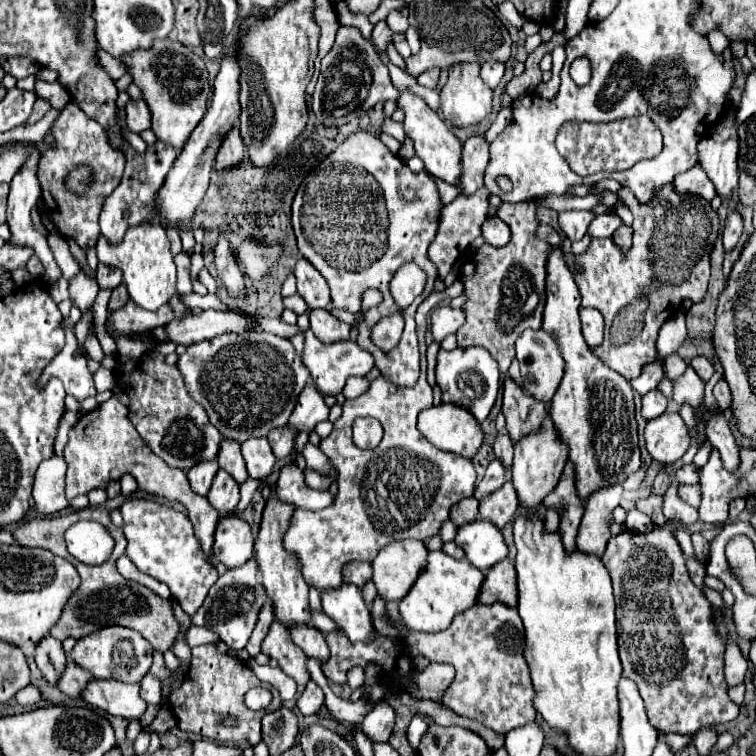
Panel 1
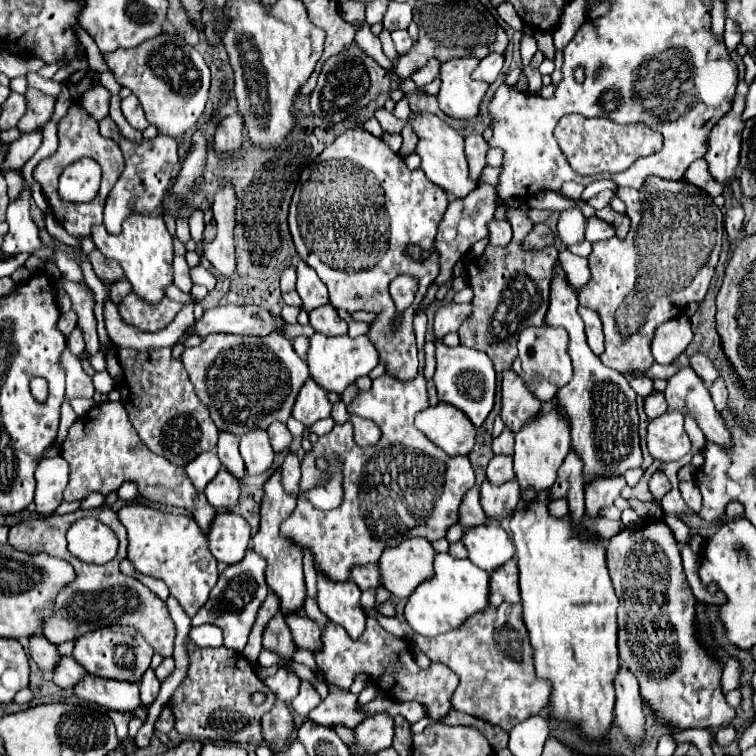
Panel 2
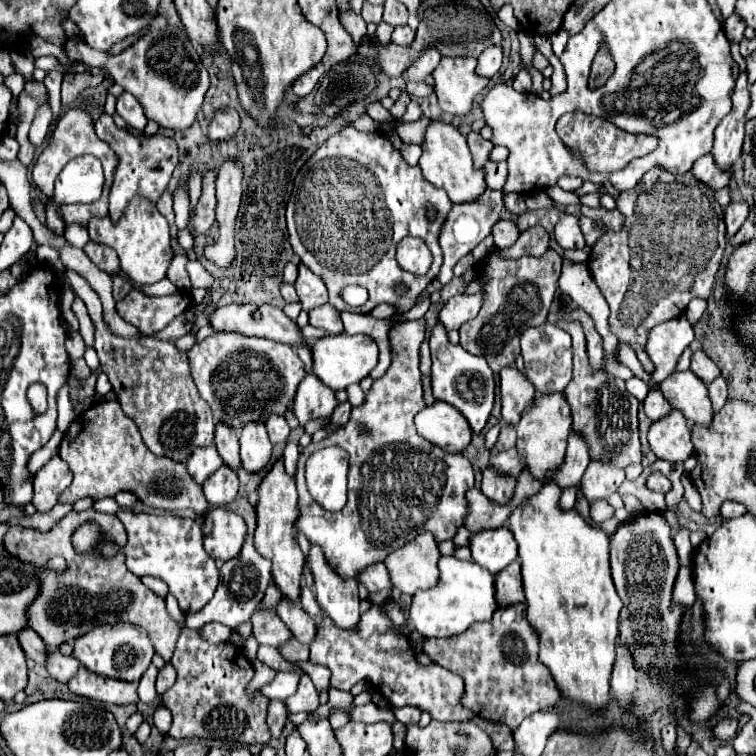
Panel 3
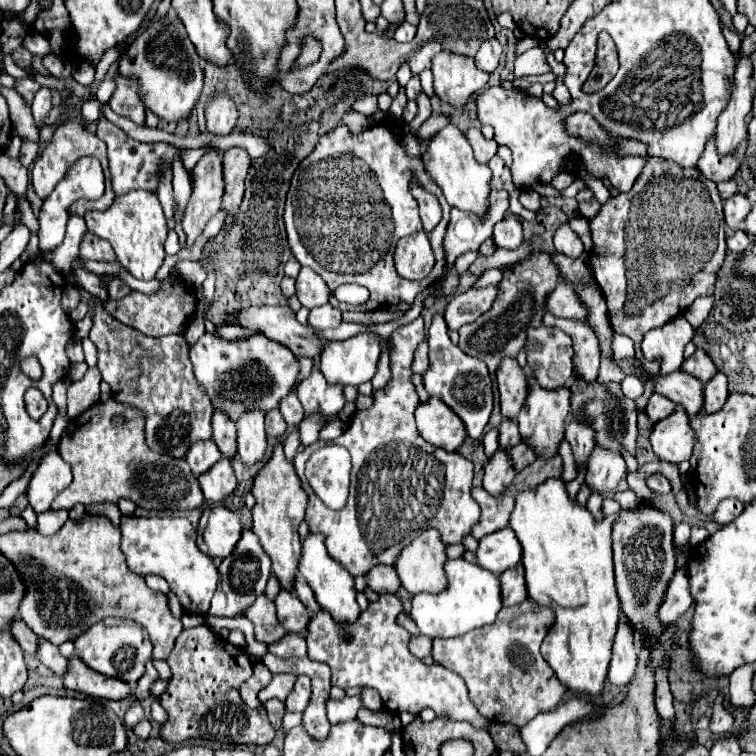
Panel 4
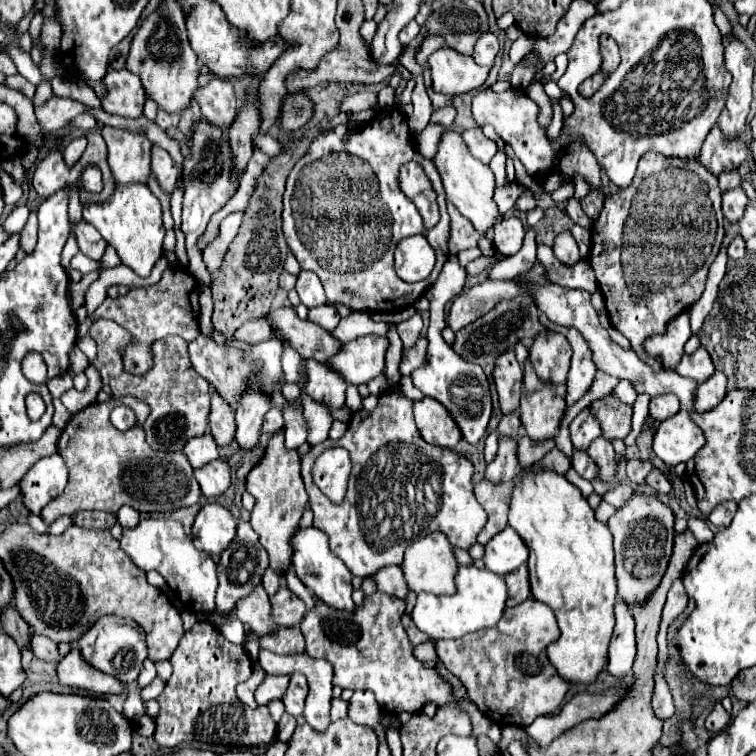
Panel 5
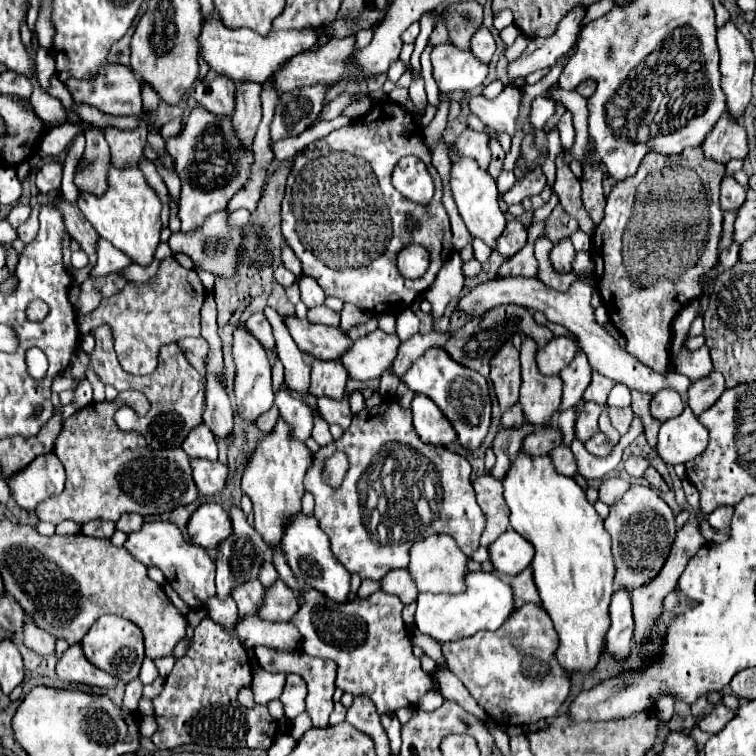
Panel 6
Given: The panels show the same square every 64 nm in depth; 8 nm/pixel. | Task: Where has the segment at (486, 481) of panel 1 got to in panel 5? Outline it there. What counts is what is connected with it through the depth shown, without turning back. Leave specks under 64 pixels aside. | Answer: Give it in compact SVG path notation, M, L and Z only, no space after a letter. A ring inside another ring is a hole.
M520 438L518 440L518 462L520 462L520 468L528 468L532 466L534 462L538 462L542 458L542 454L546 454L548 450L554 448L554 442L542 442L542 444L536 444L532 442L530 438Z

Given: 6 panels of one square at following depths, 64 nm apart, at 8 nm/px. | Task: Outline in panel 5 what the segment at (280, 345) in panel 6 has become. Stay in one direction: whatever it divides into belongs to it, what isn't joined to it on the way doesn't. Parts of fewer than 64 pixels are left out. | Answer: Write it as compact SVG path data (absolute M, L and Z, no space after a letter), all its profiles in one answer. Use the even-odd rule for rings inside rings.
M284 344L284 358L282 358L282 368L284 368L284 376L288 382L298 382L300 384L300 390L304 388L304 382L306 378L300 376L300 354L296 354L288 344ZM302 394L302 402L304 402L304 420L308 422L308 440L306 442L314 446L328 438L328 430L330 430L334 418L322 404L310 400L306 394Z

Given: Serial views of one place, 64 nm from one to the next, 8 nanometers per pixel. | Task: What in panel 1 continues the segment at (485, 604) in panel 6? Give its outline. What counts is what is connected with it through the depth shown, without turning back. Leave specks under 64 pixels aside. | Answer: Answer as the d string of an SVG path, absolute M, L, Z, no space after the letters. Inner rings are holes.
M442 550L428 552L426 568L420 570L416 582L412 584L408 594L400 600L398 610L402 622L410 630L418 630L418 632L436 632L448 628L458 612L468 610L476 602L482 578L484 574L474 566L470 566L468 560L454 560Z

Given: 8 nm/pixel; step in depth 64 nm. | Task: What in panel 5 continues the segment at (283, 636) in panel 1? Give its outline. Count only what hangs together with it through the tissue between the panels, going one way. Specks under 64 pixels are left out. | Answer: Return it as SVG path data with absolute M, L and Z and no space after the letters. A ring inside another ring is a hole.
M258 586L250 596L238 602L236 616L240 622L248 622L248 626L258 636L272 636L278 630L278 624L272 618L272 606L268 594L264 592L262 586Z

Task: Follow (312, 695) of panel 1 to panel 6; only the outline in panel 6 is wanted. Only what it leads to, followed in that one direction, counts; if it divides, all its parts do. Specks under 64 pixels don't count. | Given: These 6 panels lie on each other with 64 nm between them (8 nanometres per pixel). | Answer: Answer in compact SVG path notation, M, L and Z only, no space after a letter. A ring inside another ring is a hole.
M288 674L284 692L280 696L280 702L284 704L284 710L286 710L286 718L294 720L298 714L304 712L304 698L306 698L304 678L300 678L296 674Z

